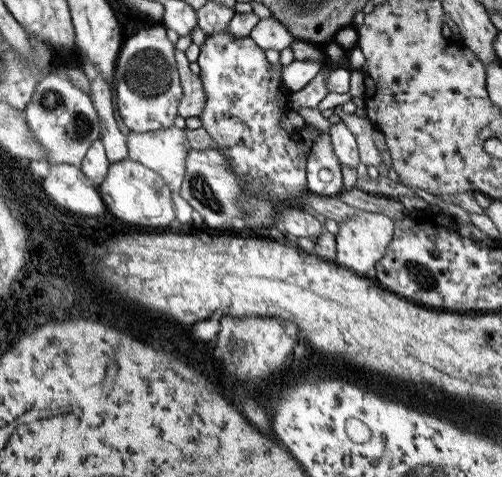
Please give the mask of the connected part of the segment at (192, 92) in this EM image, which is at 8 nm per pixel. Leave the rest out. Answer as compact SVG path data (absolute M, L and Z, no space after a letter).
M175 47L174 55L183 91L183 98L178 104L178 115L183 116L183 118L199 117L207 102L202 80L189 68L189 60L185 51Z

